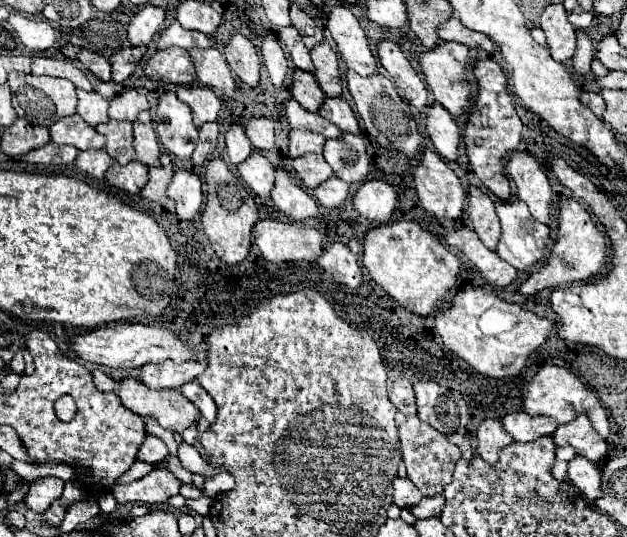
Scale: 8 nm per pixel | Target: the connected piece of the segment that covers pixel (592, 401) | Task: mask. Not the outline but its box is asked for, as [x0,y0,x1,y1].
[525,365,611,439]

